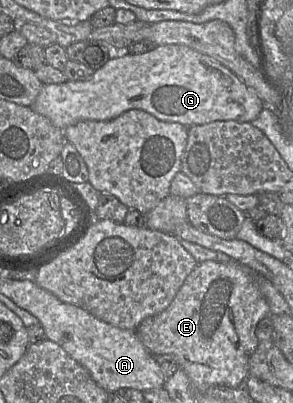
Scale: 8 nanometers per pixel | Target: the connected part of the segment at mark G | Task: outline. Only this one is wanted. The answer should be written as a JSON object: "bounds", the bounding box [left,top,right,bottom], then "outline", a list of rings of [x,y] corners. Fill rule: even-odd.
{"bounds":[31,44,264,130],"outline":[[[165,44],[157,45],[146,53],[109,59],[88,80],[44,84],[31,108],[61,130],[84,120],[112,120],[131,109],[141,109],[161,121],[178,122],[190,127],[226,120],[251,122],[264,108],[264,102],[236,74],[212,57],[185,45]]]}

